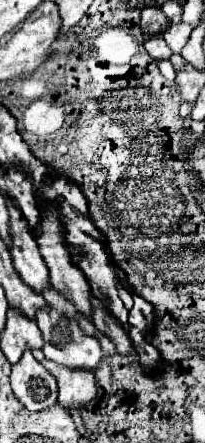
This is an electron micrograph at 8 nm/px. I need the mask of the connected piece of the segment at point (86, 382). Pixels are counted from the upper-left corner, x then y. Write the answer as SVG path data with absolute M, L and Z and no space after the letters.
M34 350L32 354L58 382L60 394L56 404L60 404L62 408L72 408L72 406L78 408L78 406L86 406L96 398L96 380L92 372L72 370L72 368L62 368L58 364L52 364L50 360L44 358L42 350Z

